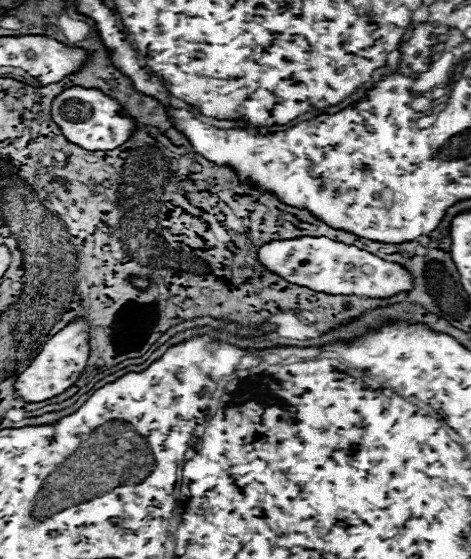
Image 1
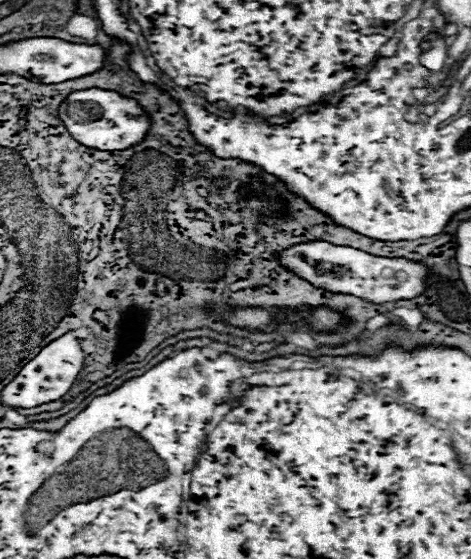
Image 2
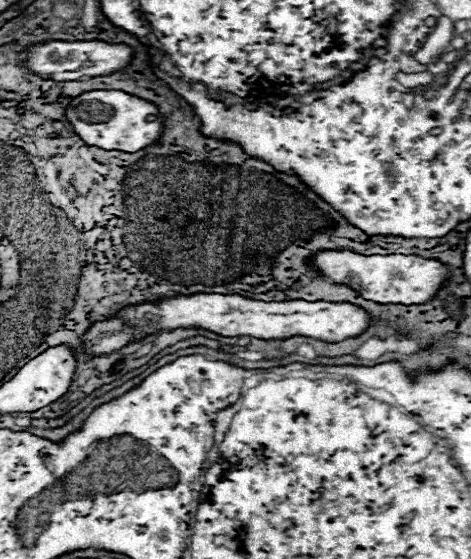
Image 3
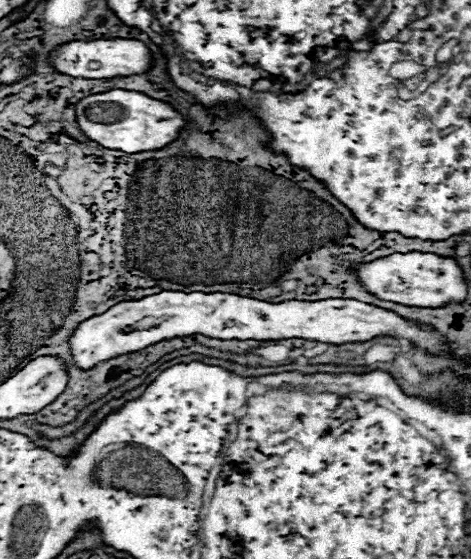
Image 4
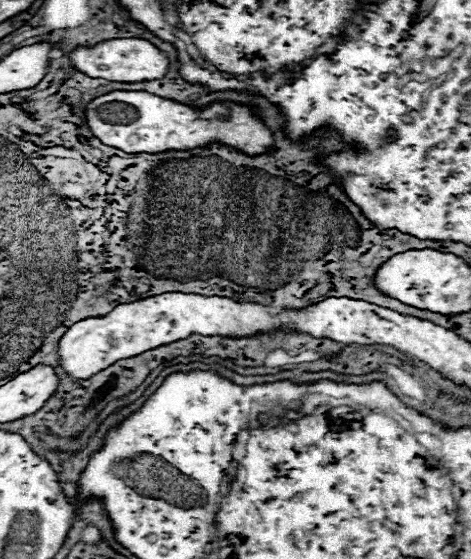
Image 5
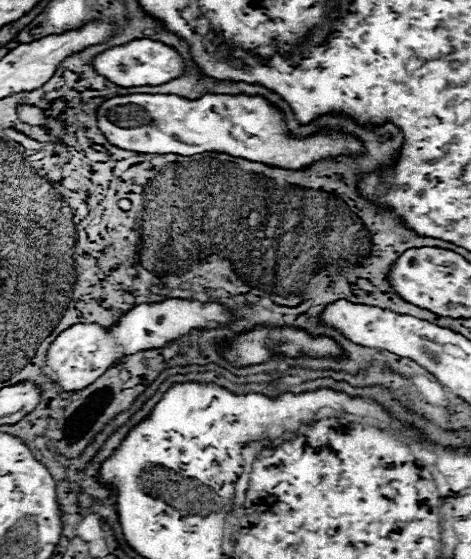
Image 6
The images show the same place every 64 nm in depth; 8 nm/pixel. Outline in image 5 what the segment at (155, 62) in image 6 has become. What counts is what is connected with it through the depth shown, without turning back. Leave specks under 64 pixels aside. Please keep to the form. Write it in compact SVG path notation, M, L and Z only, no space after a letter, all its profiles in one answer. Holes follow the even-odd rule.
M126 38L126 40L104 40L94 48L76 48L72 54L72 64L76 70L92 76L104 78L112 82L140 82L140 80L160 80L168 74L170 60L166 52L158 50L154 44L142 38Z

